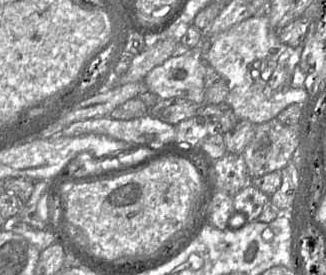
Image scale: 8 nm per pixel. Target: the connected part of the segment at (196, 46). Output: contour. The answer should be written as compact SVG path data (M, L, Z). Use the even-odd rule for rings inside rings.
M189 24L186 33L181 37L183 46L193 47L186 52L175 52L162 64L154 67L144 78L148 91L156 94L160 99L179 97L196 105L205 104L204 77L205 67L201 58L200 42L203 32L194 24Z

